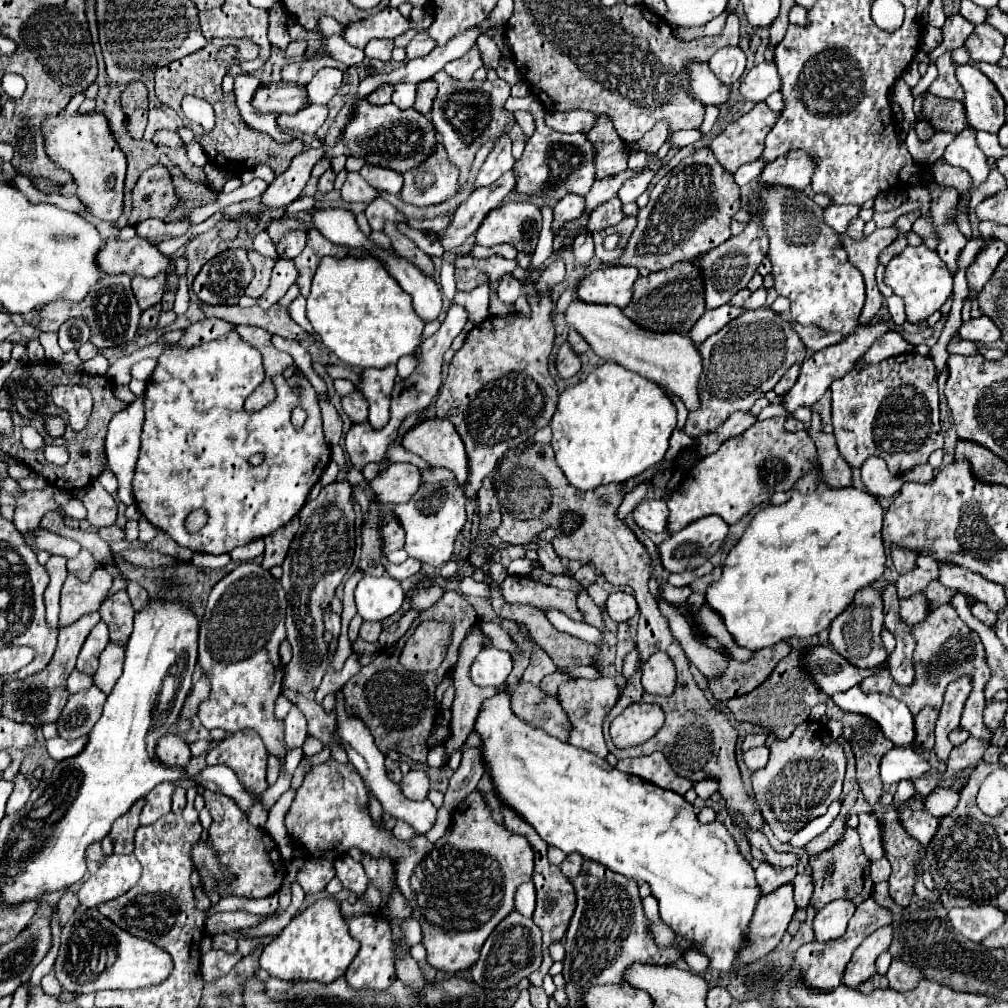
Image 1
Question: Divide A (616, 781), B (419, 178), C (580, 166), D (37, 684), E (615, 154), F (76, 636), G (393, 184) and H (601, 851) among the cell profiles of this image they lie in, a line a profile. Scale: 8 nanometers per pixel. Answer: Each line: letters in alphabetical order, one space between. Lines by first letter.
A H
B
C
D F
E
G

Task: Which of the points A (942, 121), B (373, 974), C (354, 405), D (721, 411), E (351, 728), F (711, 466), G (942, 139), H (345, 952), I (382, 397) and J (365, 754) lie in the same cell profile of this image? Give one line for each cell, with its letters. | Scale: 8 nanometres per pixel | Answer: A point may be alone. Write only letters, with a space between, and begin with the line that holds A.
A
B
C
D
E J
F
G
H
I

